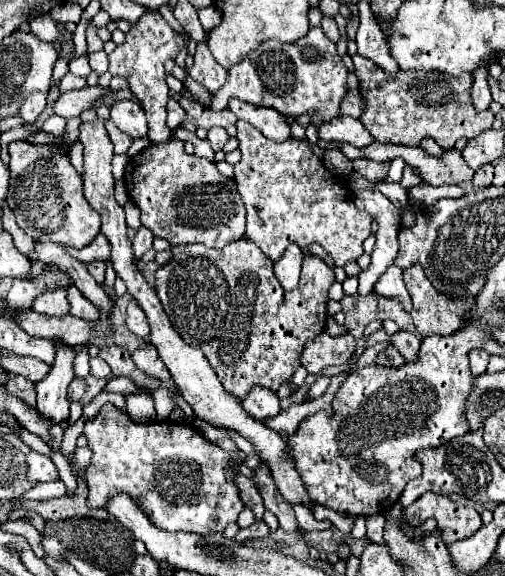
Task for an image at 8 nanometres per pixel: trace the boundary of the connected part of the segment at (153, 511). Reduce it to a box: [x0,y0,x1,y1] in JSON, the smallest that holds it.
[83,404,245,536]

